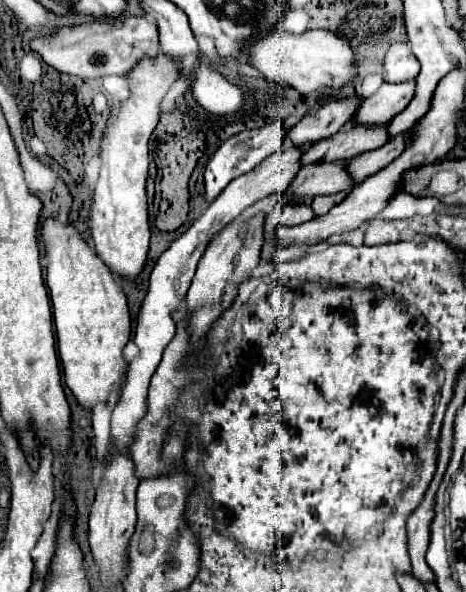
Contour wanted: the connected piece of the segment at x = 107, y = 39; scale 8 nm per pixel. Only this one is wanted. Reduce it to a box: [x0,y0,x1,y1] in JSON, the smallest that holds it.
[30,17,160,77]

